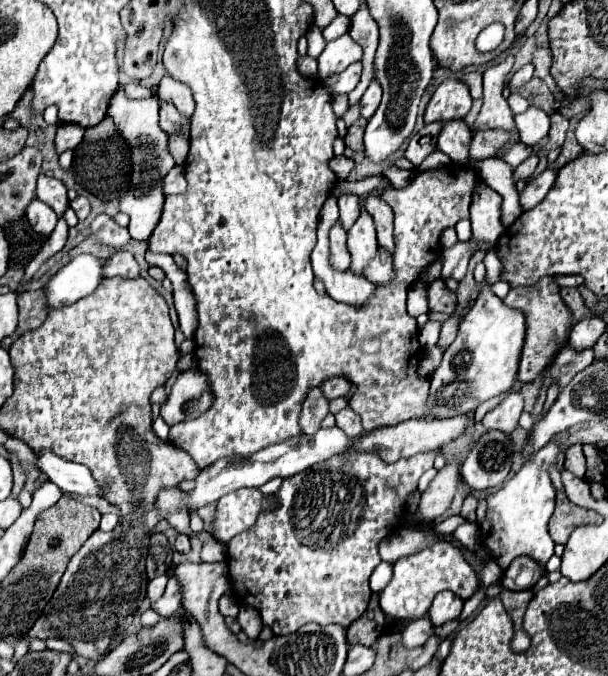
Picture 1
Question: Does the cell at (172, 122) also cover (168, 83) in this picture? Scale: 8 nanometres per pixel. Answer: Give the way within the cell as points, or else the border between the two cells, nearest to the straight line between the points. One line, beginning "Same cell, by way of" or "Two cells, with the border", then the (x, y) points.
Two cells, with the border (160, 101), (170, 102), (189, 120)

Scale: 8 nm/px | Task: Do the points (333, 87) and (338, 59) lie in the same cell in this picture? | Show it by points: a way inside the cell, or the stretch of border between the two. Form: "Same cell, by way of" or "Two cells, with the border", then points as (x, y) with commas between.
Two cells, with the border (322, 79), (330, 78), (335, 74), (339, 74), (339, 72), (343, 72), (343, 70), (345, 70), (345, 68), (348, 68), (352, 63), (361, 61)

